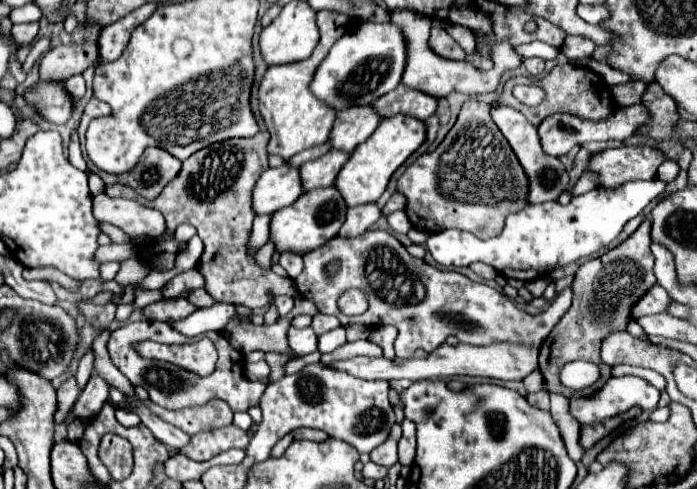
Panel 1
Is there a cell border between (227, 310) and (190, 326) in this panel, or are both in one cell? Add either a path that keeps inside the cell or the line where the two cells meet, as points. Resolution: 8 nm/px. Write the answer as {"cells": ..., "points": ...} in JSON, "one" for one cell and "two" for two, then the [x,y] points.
{"cells":"one","points":[[208,319]]}

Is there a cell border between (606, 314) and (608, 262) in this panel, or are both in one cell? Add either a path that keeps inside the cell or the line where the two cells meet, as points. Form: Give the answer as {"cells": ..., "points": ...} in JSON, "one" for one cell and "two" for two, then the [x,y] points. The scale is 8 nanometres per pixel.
{"cells":"one","points":[[607,289]]}

